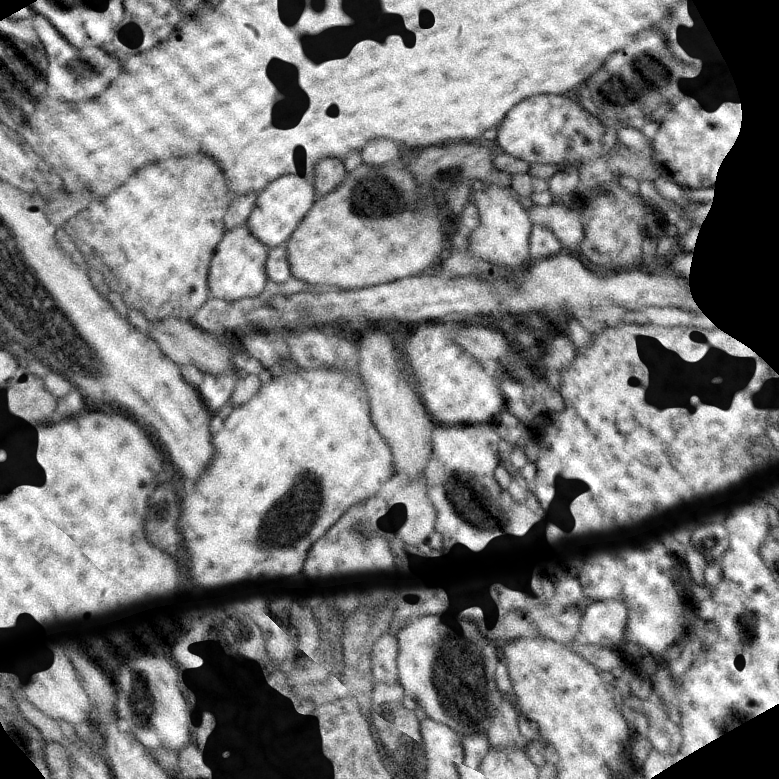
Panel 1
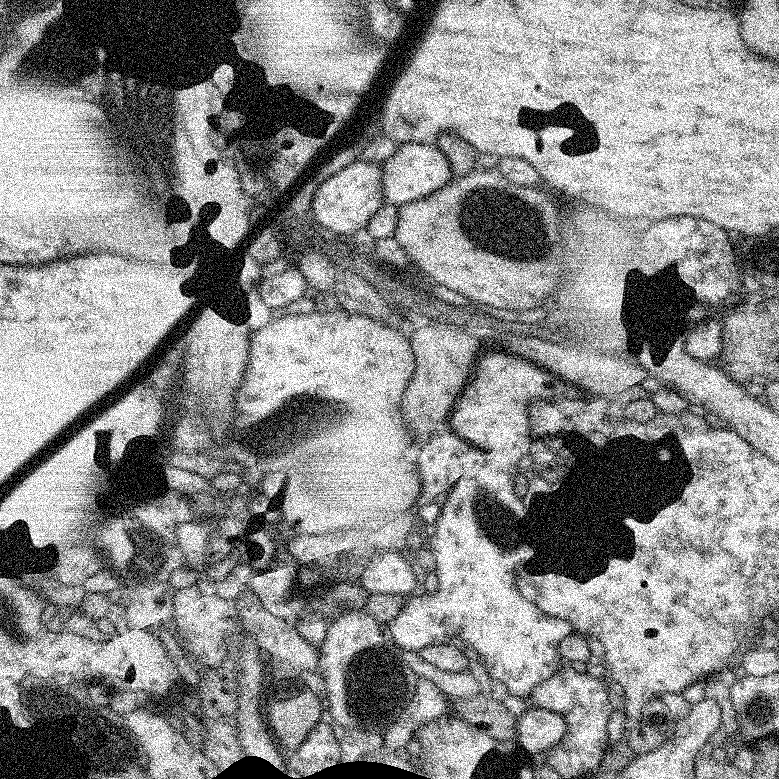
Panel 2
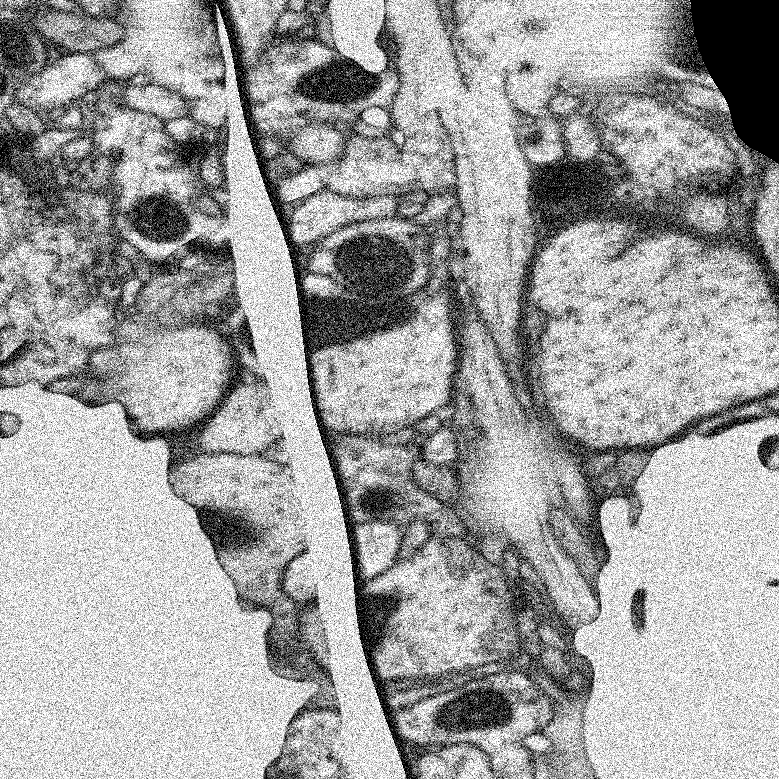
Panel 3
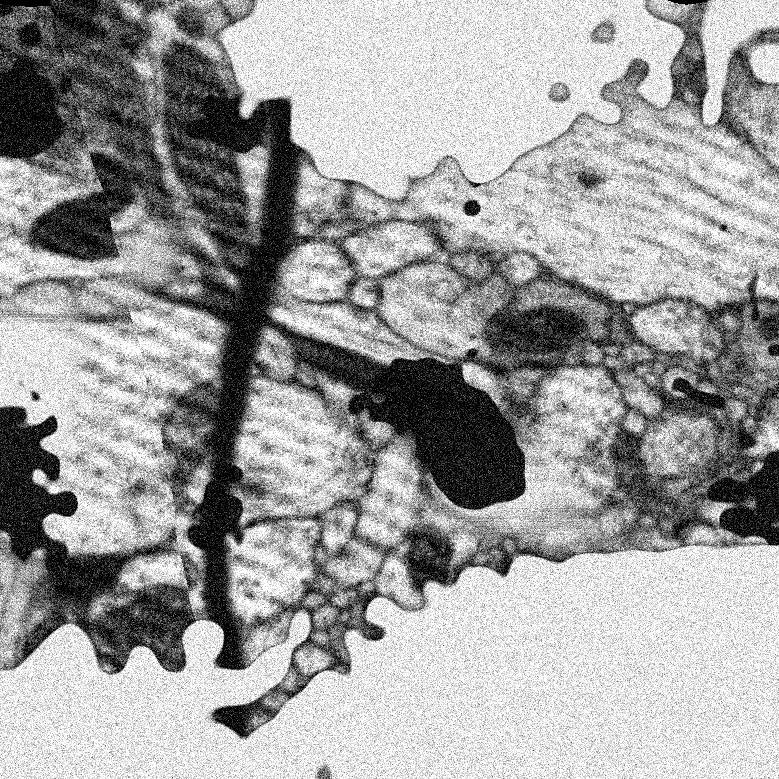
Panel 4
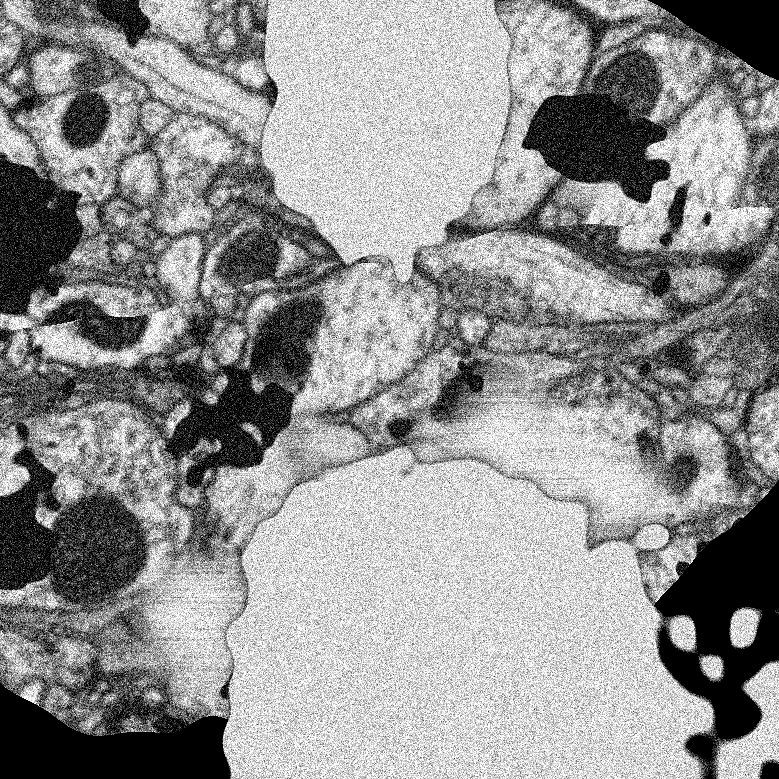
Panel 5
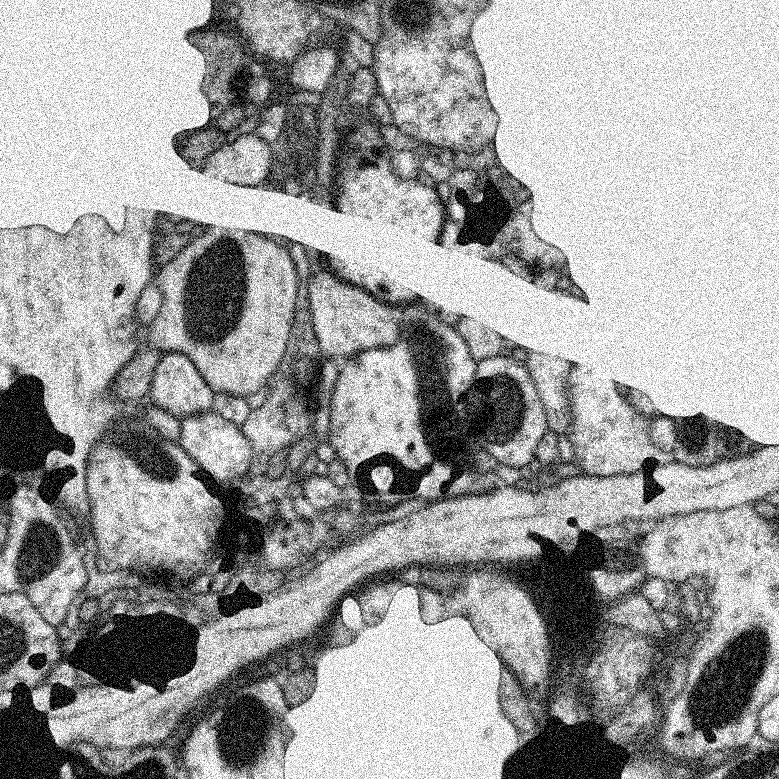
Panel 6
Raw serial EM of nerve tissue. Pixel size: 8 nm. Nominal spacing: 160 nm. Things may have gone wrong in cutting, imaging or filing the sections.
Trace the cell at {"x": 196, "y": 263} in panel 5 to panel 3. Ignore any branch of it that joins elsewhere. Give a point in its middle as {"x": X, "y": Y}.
{"x": 323, "y": 212}

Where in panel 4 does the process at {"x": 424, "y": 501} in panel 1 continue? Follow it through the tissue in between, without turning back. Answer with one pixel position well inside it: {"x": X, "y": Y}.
{"x": 360, "y": 562}

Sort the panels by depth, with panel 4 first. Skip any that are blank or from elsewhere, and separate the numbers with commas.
4, 1, 2, 6, 3, 5

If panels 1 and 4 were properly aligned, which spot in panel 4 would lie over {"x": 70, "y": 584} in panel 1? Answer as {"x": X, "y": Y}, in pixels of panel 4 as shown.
{"x": 88, "y": 423}

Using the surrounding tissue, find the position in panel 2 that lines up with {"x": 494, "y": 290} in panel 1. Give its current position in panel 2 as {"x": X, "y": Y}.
{"x": 556, "y": 357}

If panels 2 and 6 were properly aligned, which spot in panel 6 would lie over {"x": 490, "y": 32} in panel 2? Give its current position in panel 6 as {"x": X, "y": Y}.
{"x": 34, "y": 367}

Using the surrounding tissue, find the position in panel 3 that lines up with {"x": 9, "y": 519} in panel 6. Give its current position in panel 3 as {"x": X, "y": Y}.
{"x": 459, "y": 743}

